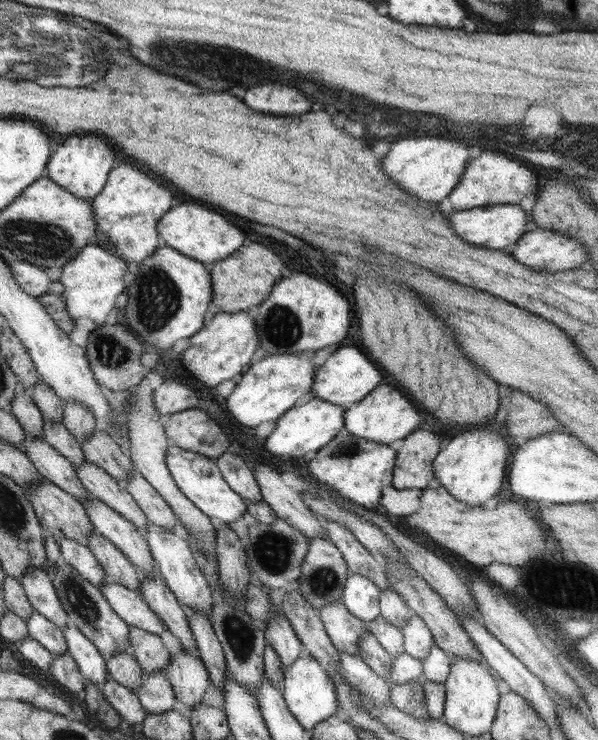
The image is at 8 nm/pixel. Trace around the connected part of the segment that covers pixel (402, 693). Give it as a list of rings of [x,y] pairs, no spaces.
[[[424,676],[407,682],[406,684],[390,684],[389,700],[402,712],[419,718],[420,720],[432,719],[426,708],[425,692],[423,691]]]

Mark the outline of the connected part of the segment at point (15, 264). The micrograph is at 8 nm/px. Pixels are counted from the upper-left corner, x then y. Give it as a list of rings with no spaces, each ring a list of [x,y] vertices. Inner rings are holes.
[[[13,260],[8,263],[10,263],[11,271],[14,272],[15,280],[18,280],[20,288],[33,297],[41,297],[46,294],[48,285],[56,281],[51,278],[51,275],[48,275],[46,269],[30,261]]]

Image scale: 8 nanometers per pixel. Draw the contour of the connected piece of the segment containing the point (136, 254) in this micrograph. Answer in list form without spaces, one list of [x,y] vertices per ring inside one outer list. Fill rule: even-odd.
[[[122,164],[112,167],[103,191],[90,201],[94,205],[94,217],[98,224],[91,244],[104,246],[104,249],[112,250],[112,253],[123,256],[128,262],[140,263],[164,246],[157,233],[157,224],[173,207],[174,194],[162,184],[154,182],[154,178],[148,174],[140,172],[136,166]]]

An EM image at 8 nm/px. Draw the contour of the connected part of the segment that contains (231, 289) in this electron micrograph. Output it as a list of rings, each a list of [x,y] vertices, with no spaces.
[[[250,244],[242,246],[236,253],[224,260],[205,264],[210,273],[212,283],[212,304],[216,304],[220,312],[242,312],[255,309],[263,300],[268,298],[274,285],[284,277],[292,276],[293,269],[284,264],[280,256],[264,244]]]

